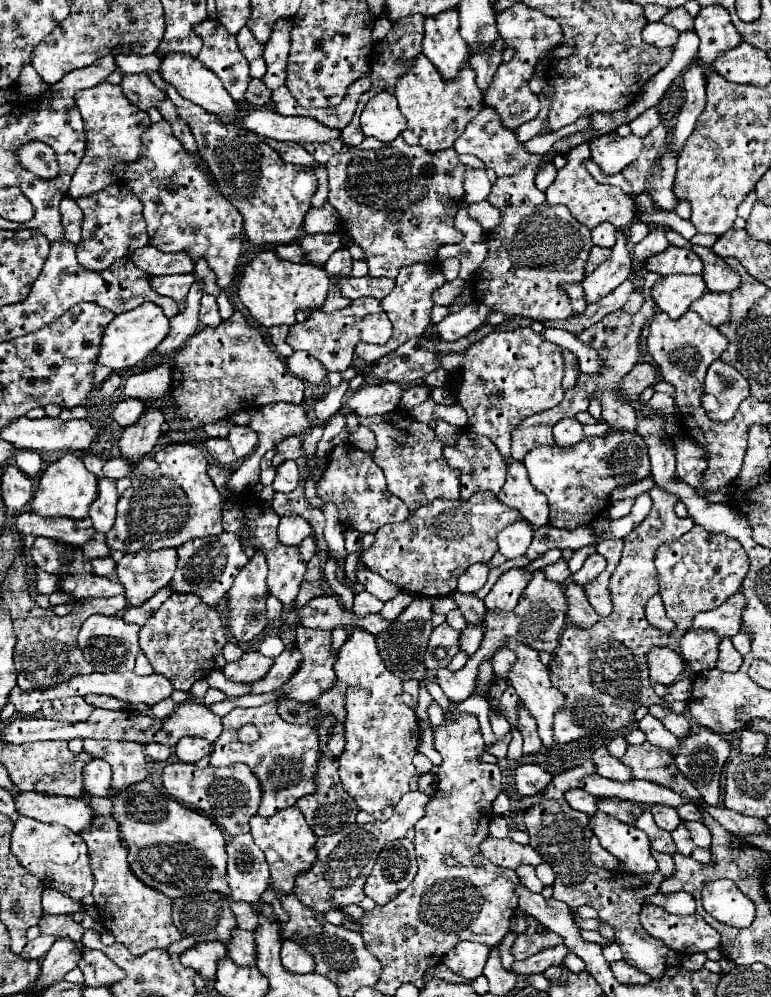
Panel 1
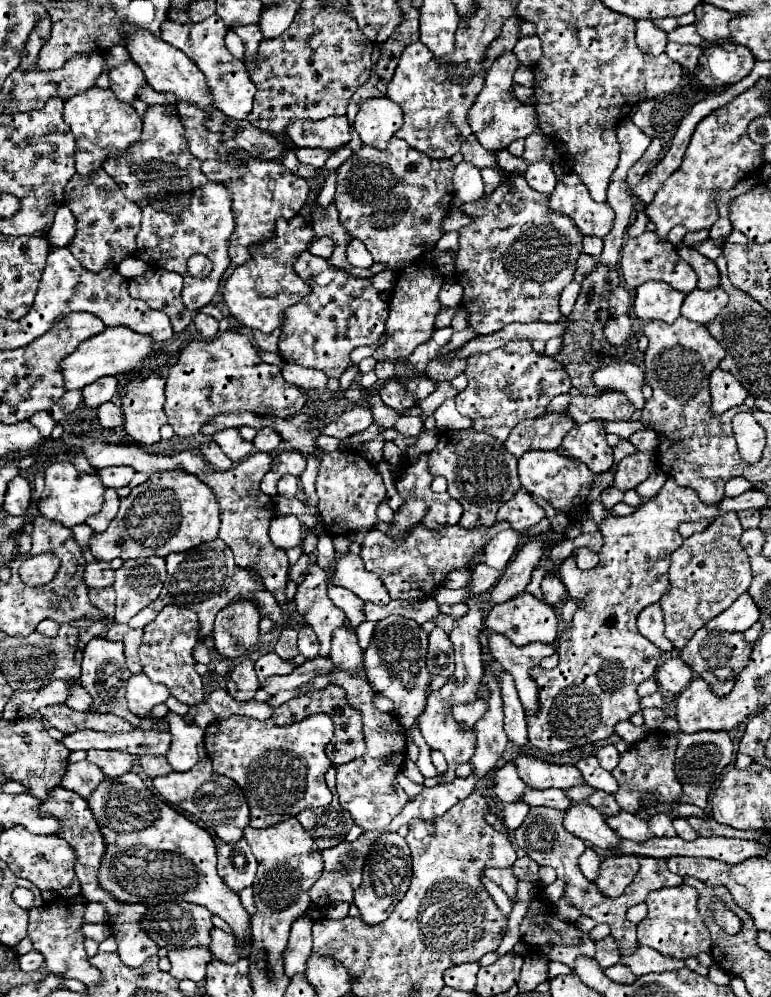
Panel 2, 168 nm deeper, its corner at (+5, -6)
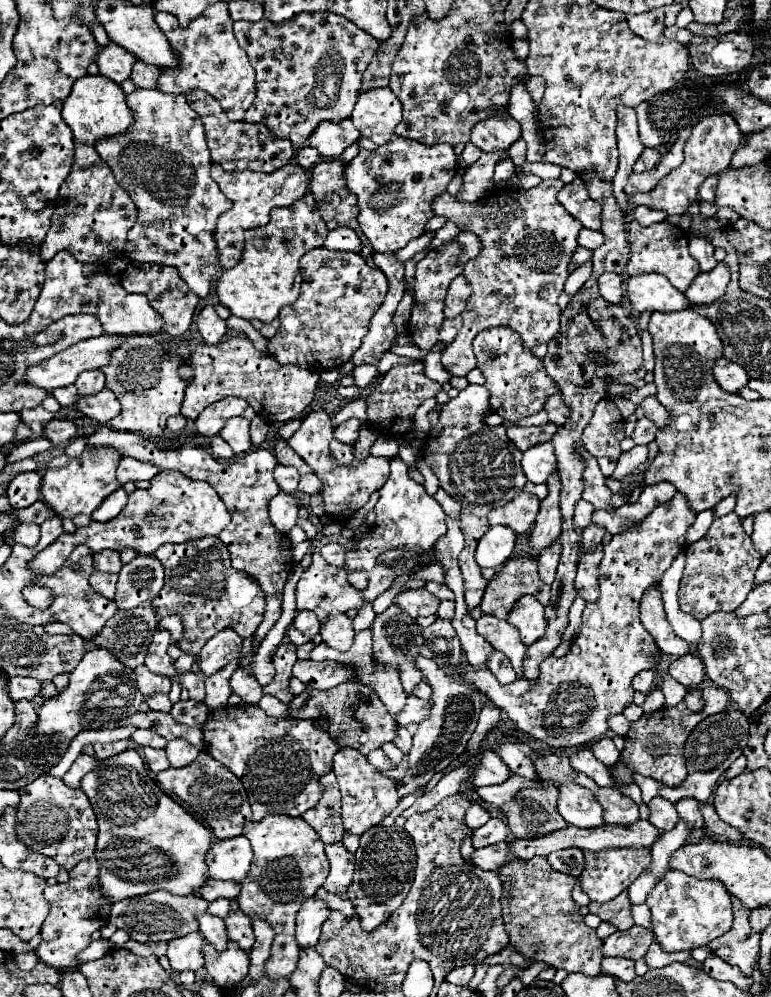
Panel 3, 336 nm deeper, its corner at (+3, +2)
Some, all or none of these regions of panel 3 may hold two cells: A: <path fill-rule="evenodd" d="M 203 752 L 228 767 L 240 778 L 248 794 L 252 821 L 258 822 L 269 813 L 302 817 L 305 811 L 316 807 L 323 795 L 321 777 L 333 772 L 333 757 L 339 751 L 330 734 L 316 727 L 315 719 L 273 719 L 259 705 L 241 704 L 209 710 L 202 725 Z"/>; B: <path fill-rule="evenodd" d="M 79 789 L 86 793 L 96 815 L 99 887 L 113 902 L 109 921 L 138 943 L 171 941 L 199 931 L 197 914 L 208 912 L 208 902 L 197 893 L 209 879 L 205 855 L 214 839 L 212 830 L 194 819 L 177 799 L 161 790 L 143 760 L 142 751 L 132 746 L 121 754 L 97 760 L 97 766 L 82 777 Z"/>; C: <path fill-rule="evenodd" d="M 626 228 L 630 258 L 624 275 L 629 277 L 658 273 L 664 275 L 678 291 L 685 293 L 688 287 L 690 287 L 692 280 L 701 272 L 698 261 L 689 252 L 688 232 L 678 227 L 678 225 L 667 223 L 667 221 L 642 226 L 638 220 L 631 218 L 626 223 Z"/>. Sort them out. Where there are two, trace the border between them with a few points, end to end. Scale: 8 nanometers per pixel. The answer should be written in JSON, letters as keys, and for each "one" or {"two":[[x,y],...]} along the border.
{"A":"one","B":{"two":[[196,894],[178,895],[165,889],[158,889],[113,902]]},"C":"one"}

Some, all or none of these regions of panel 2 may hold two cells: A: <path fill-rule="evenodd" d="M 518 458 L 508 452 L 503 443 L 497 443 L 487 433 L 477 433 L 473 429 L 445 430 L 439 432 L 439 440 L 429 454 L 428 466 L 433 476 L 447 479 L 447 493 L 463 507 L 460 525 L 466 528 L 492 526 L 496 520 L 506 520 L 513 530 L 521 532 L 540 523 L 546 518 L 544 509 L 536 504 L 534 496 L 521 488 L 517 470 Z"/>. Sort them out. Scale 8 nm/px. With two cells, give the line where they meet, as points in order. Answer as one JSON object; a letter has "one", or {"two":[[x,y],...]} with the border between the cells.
{"A":{"two":[[520,487],[497,510],[497,519]]}}

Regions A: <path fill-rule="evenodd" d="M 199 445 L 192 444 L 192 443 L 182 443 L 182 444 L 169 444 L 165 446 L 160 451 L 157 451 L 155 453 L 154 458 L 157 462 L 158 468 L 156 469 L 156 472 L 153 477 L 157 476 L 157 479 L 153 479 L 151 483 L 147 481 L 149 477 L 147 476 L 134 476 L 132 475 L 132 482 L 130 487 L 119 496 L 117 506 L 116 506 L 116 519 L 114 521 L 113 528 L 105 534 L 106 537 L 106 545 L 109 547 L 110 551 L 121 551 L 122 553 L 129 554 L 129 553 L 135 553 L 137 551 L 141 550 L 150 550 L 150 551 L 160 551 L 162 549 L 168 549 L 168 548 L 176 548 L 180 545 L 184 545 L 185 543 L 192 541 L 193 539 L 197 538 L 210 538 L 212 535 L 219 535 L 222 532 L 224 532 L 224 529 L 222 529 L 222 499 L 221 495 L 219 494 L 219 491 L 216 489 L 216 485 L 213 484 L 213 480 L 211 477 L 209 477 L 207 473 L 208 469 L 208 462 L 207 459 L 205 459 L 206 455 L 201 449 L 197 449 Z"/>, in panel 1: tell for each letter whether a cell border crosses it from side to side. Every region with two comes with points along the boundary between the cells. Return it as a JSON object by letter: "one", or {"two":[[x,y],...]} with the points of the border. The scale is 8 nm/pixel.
{"A":"one"}

